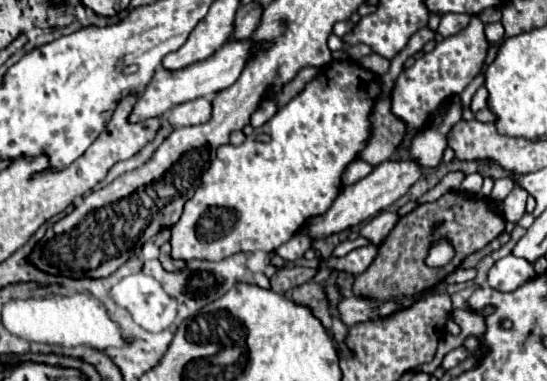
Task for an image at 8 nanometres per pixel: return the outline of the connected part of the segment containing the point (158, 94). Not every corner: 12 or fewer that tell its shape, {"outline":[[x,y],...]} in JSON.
{"outline":[[252,41],[168,71],[158,67],[128,121],[168,113],[176,103],[230,87]]}

